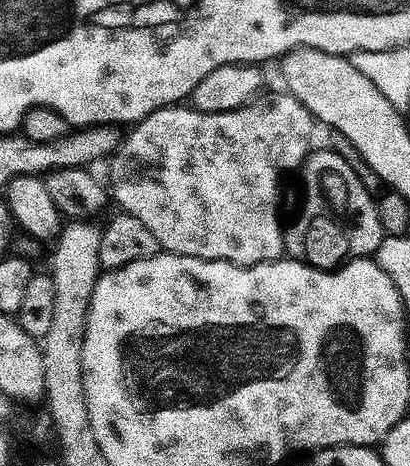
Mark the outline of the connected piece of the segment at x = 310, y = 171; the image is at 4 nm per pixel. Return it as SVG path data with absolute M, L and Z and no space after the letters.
M330 148L316 149L311 157L303 163L303 186L307 189L307 199L303 202L303 215L295 222L295 227L288 229L285 234L285 250L296 262L306 262L316 270L332 271L348 260L363 260L375 255L381 248L385 237L381 228L381 216L372 191L361 184L357 172L341 160Z

